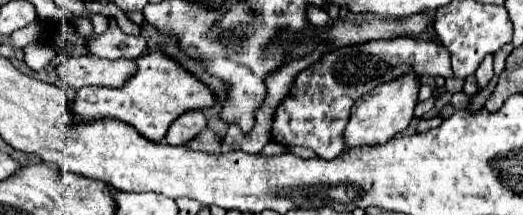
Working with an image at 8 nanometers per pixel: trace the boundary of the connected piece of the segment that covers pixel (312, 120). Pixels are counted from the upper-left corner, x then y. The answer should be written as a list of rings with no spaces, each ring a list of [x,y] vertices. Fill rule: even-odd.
[[[395,37],[391,41],[371,41],[323,55],[317,63],[303,69],[289,89],[289,95],[275,111],[271,135],[285,147],[303,145],[313,149],[321,159],[333,159],[343,149],[343,129],[349,121],[353,103],[381,83],[393,81],[405,73],[451,77],[451,57],[443,45],[413,37]]]

